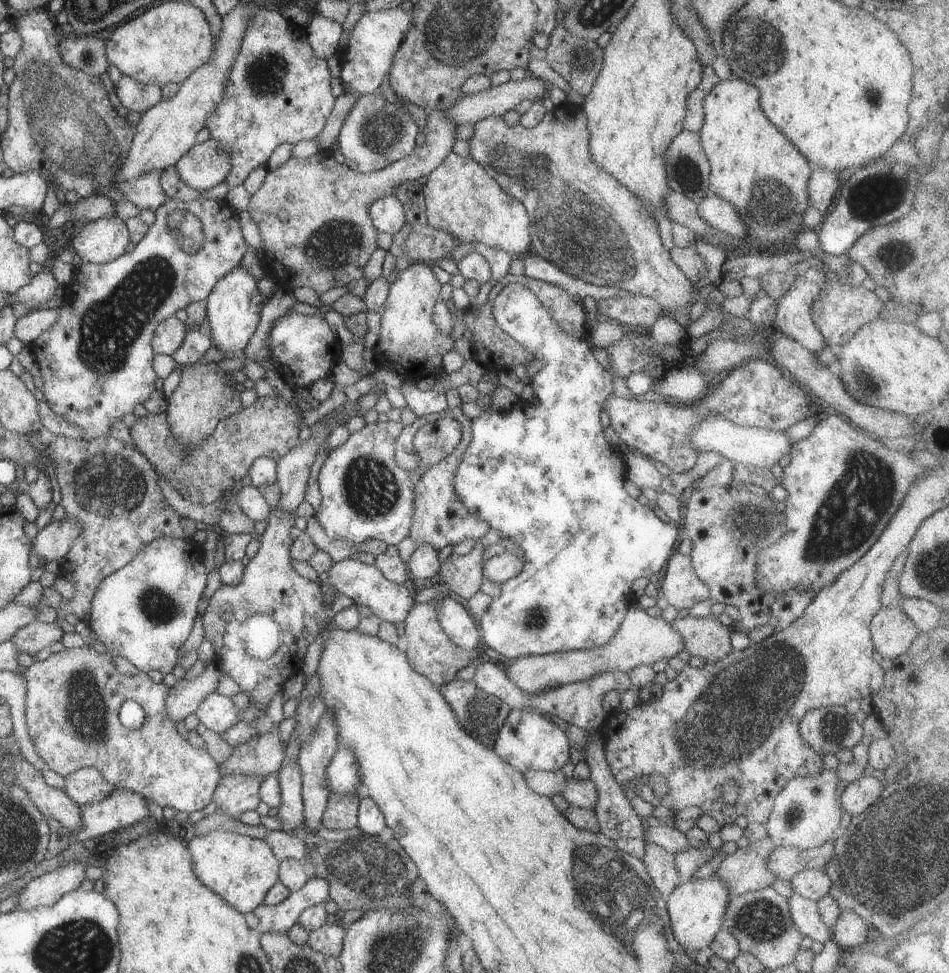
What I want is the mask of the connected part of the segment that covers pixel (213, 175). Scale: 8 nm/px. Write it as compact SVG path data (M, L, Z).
M208 139L189 148L176 161L176 172L187 187L206 192L229 175L229 156L219 146L214 139Z

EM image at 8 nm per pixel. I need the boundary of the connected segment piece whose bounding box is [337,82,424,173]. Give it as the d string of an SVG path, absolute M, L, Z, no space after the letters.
M383 82L374 92L363 93L347 114L340 129L338 144L345 163L359 173L371 173L386 168L394 161L410 156L416 146L416 136L423 130L423 121L414 120L404 109L384 99L388 84Z

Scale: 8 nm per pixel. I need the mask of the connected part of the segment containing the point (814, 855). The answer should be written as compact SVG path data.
M834 841L810 850L777 846L771 852L766 868L770 872L775 872L776 879L790 879L804 869L822 871L825 864L828 864L828 861L832 858L833 846Z

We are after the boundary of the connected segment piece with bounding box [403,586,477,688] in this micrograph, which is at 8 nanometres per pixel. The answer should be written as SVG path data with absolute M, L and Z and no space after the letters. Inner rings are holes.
M442 586L439 597L427 603L415 603L411 611L405 618L403 648L408 657L411 667L420 674L427 676L435 687L440 688L456 678L456 674L466 666L470 666L477 660L476 652L466 652L463 648L451 641L451 638L442 630L439 623L438 611L435 604L444 597L448 597L448 592Z

